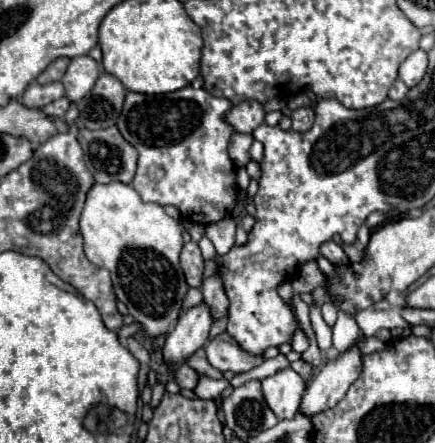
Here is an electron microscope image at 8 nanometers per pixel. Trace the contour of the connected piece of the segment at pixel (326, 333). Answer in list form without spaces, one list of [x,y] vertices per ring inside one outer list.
[[[311,307],[311,323],[313,323],[313,331],[317,335],[317,343],[319,343],[319,349],[325,351],[331,347],[331,329],[327,327],[327,323],[323,321],[321,317],[321,307]]]

